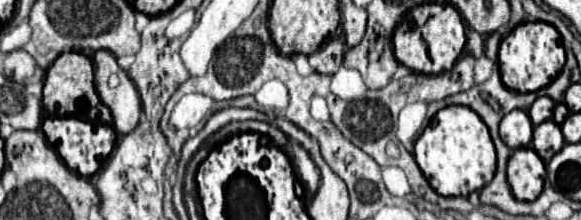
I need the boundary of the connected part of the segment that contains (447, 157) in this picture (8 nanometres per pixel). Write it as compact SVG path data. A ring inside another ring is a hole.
M447 106L431 118L429 126L415 142L415 160L433 190L441 196L469 196L491 182L497 168L489 128L467 106Z

